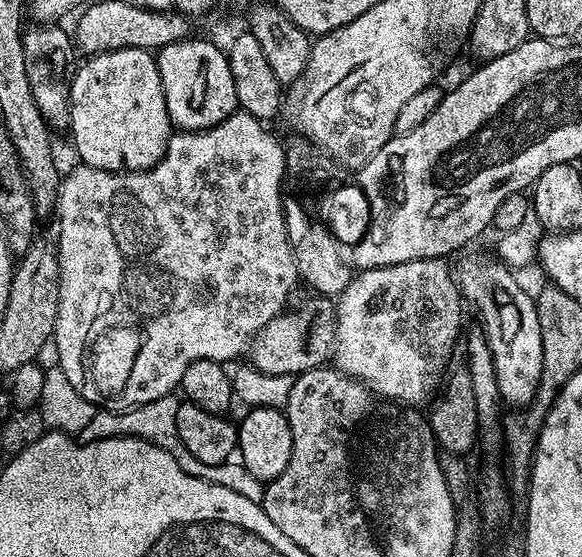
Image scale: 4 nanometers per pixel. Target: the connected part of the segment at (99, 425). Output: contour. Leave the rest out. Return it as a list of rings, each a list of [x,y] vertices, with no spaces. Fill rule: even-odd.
[[[169,394],[157,401],[149,401],[145,405],[132,407],[125,411],[96,410],[95,416],[82,431],[82,438],[90,441],[92,439],[112,439],[122,435],[133,435],[137,439],[144,439],[161,449],[165,449],[165,453],[169,453],[169,457],[173,457],[173,461],[177,461],[177,465],[185,473],[210,483],[225,485],[225,489],[233,489],[233,493],[241,493],[241,497],[249,497],[249,501],[262,504],[264,480],[253,477],[241,465],[235,464],[234,467],[234,462],[231,461],[218,467],[210,467],[201,461],[197,461],[197,457],[193,457],[193,453],[189,453],[185,449],[185,445],[177,437],[177,409],[180,400],[175,398],[174,394]]]

